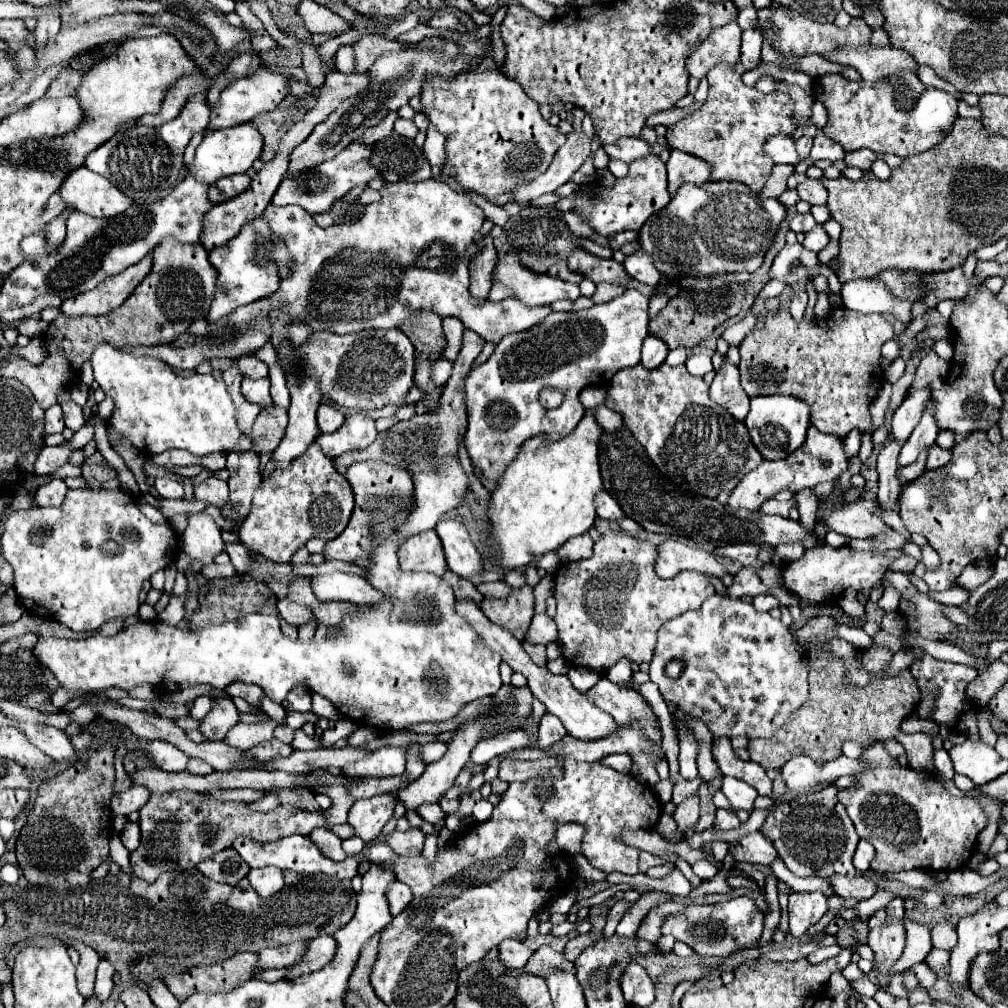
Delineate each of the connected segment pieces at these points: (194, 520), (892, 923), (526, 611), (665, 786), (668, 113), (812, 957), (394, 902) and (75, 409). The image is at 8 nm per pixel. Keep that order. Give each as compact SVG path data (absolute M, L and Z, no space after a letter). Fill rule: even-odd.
M190 513L188 527L180 539L180 547L192 561L208 565L218 553L224 551L224 541L220 537L218 525L210 515Z
M894 897L886 905L888 921L876 929L870 929L868 935L868 945L872 947L876 955L876 985L880 989L886 989L886 973L892 971L894 963L904 951L904 939L906 931L902 925L904 917L904 899Z
M524 585L504 599L484 597L480 609L492 623L508 629L516 639L524 639L534 615L534 589Z
M670 779L660 780L653 788L660 802L667 803L672 799L673 783Z
M694 103L694 105L686 107L686 109L680 109L680 107L672 107L672 109L664 109L662 113L656 113L656 115L652 115L652 117L648 117L646 125L650 125L650 127L656 127L656 125L666 125L666 127L670 127L670 125L674 125L676 121L684 119L684 117L686 117L688 113L696 111L698 107L700 107L700 103Z
M830 945L830 947L818 947L814 953L810 953L806 959L812 963L812 965L818 965L826 959L832 959L840 953L840 945Z
M394 881L388 889L388 903L390 903L390 913L396 915L396 913L402 913L412 901L412 891L408 885L400 883L400 881Z
M74 401L62 403L62 411L64 411L64 421L66 421L68 429L78 431L86 423L86 419L82 415L82 407L78 407Z

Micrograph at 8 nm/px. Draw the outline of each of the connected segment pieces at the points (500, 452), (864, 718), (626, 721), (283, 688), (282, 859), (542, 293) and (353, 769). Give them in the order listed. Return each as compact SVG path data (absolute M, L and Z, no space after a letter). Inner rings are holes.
M631 288L608 303L594 305L584 311L568 311L568 313L552 311L536 327L502 337L490 359L470 369L468 377L464 379L464 397L468 409L468 427L464 435L464 445L468 449L474 467L482 473L482 477L498 483L506 467L518 457L522 443L534 435L550 435L552 439L568 435L584 415L584 407L578 399L580 391L588 385L600 383L607 371L610 381L616 371L640 363L642 341L648 335L649 301L650 297ZM544 387L552 387L564 393L564 401L560 407L546 409L540 405L538 395Z
M824 651L810 653L810 697L794 713L792 721L776 731L770 739L750 739L750 759L764 769L780 769L796 755L808 755L816 761L832 761L842 755L844 741L856 741L868 747L876 739L896 739L904 745L908 765L914 771L934 769L934 747L926 735L904 735L900 721L914 711L920 701L920 689L910 669L904 669L896 677L876 677L864 687L846 687L844 663Z
M602 677L592 689L584 693L584 697L598 705L602 711L610 713L618 725L636 725L642 729L648 741L662 741L658 719L648 701L636 689L628 685L614 685Z
M452 457L440 465L440 469L426 469L422 473L412 475L414 487L416 487L416 505L406 521L406 525L400 525L400 529L394 533L392 541L376 545L372 555L368 557L374 565L364 565L368 569L368 581L380 589L386 595L386 601L380 605L370 607L364 613L358 613L360 607L354 607L348 617L342 621L342 635L336 641L324 639L320 643L308 641L300 643L298 639L288 639L280 627L276 615L262 615L252 613L246 617L240 617L236 621L204 627L204 629L180 629L170 627L164 623L148 623L140 621L136 625L124 627L114 637L102 637L92 635L88 639L54 639L54 637L40 637L38 645L34 647L34 655L40 663L44 663L56 679L62 683L62 689L58 689L52 695L52 703L62 709L70 699L76 699L76 693L96 693L106 691L110 687L120 689L132 689L140 683L150 683L156 689L186 689L196 687L202 683L208 683L216 689L226 689L232 681L244 681L244 683L256 683L264 689L266 697L282 703L288 695L288 691L296 685L304 685L306 689L320 693L332 701L332 705L348 719L364 725L372 725L380 731L400 731L416 723L428 723L428 721L446 721L452 719L466 703L476 701L486 695L494 695L500 687L500 673L498 665L502 657L488 649L484 641L480 641L478 633L466 625L466 621L456 613L454 609L454 593L452 587L434 573L418 573L418 571L402 571L398 567L396 551L398 547L412 535L434 529L438 519L456 507L460 507L464 495L468 493L468 475L464 473L458 457ZM352 667L352 673L346 673L344 669Z
M292 835L286 839L280 839L276 843L256 843L252 839L244 839L238 837L234 839L234 849L248 861L250 867L264 867L264 865L276 865L280 869L292 869L296 873L302 875L316 875L316 873L326 873L326 875L336 875L338 879L352 879L358 873L358 863L362 859L356 857L348 857L342 863L336 863L328 857L324 857L320 853L320 849L310 841L310 837L302 837L302 835Z
M498 255L496 269L492 273L494 281L512 291L512 295L528 307L552 305L558 299L578 299L580 289L574 283L562 281L552 275L538 275L524 267L516 255Z
M386 745L382 749L376 749L372 757L342 767L342 773L348 777L392 777L402 775L404 765L406 765L404 749Z

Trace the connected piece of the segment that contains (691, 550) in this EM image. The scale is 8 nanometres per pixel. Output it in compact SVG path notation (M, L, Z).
M672 539L658 545L658 559L656 559L654 571L660 577L670 579L686 569L716 575L716 577L722 577L726 573L726 567L714 555L710 555L700 547L684 545Z

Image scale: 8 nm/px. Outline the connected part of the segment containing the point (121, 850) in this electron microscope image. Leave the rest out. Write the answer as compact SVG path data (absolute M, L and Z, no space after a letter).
M114 835L112 841L110 841L110 859L112 859L114 863L118 863L128 875L132 875L132 873L130 873L130 865L128 865L128 855L130 855L130 851L122 845L120 837Z

